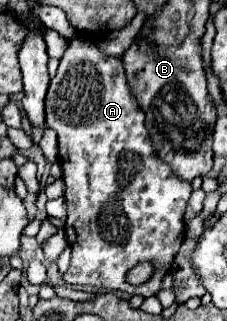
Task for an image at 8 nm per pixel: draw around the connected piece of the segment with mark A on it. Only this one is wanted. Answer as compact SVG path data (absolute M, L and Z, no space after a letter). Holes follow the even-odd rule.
M73 38L69 40L69 46L59 62L59 70L55 74L55 78L51 80L49 84L49 92L47 92L47 104L45 104L45 112L47 112L47 126L49 128L55 128L55 132L59 134L59 162L61 162L61 168L63 168L63 182L65 182L65 202L67 202L67 220L65 220L65 234L67 234L67 242L73 250L71 254L71 262L69 262L69 268L67 272L63 274L63 280L67 284L81 284L81 286L93 286L99 290L121 290L121 292L127 292L131 296L143 296L143 298L149 298L149 296L157 296L157 292L161 290L161 282L163 282L163 276L171 270L173 266L173 258L181 246L181 240L185 238L185 224L183 224L183 216L185 216L185 206L187 206L187 200L191 196L191 182L185 182L181 180L179 176L173 174L171 166L167 162L163 162L153 144L151 144L151 138L149 138L149 132L145 128L145 114L141 112L129 84L127 84L127 76L125 76L125 70L123 70L123 62L121 58L113 58L113 56L107 56L103 54L95 44L87 42L87 40L81 40L81 38ZM145 260L151 260L155 264L155 274L153 278L143 284L143 286L131 286L125 282L125 276L129 272L131 266L139 264L139 262L145 262Z

